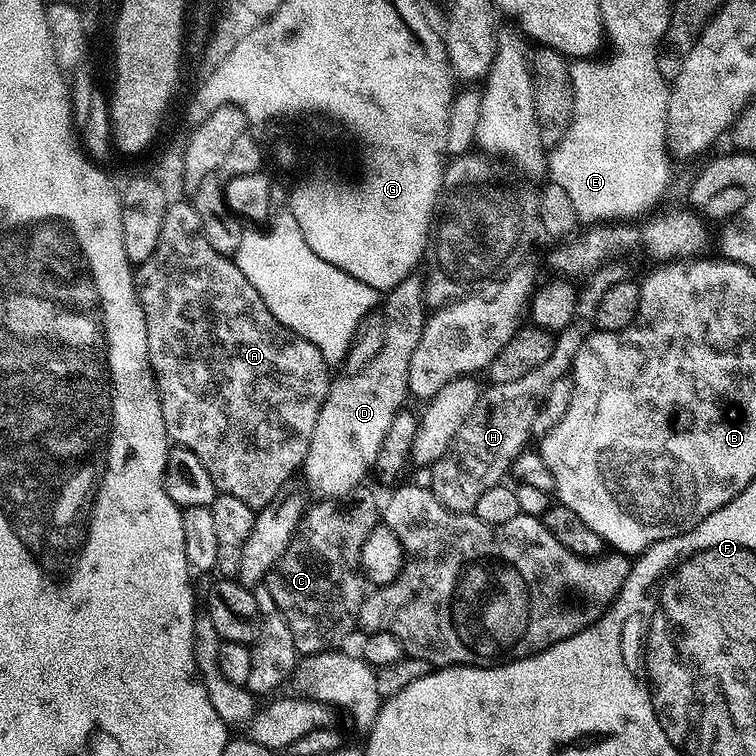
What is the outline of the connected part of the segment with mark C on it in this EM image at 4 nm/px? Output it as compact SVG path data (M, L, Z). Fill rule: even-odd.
M364 491L341 500L317 499L305 512L286 554L282 554L276 567L268 573L266 587L270 590L270 598L274 598L274 606L278 606L282 618L286 618L286 626L290 626L290 634L294 634L294 646L301 657L333 651L343 645L340 643L352 631L357 631L360 607L366 595L366 581L360 571L362 542L366 542L366 534L370 534L378 523L378 500L376 504L375 498Z

